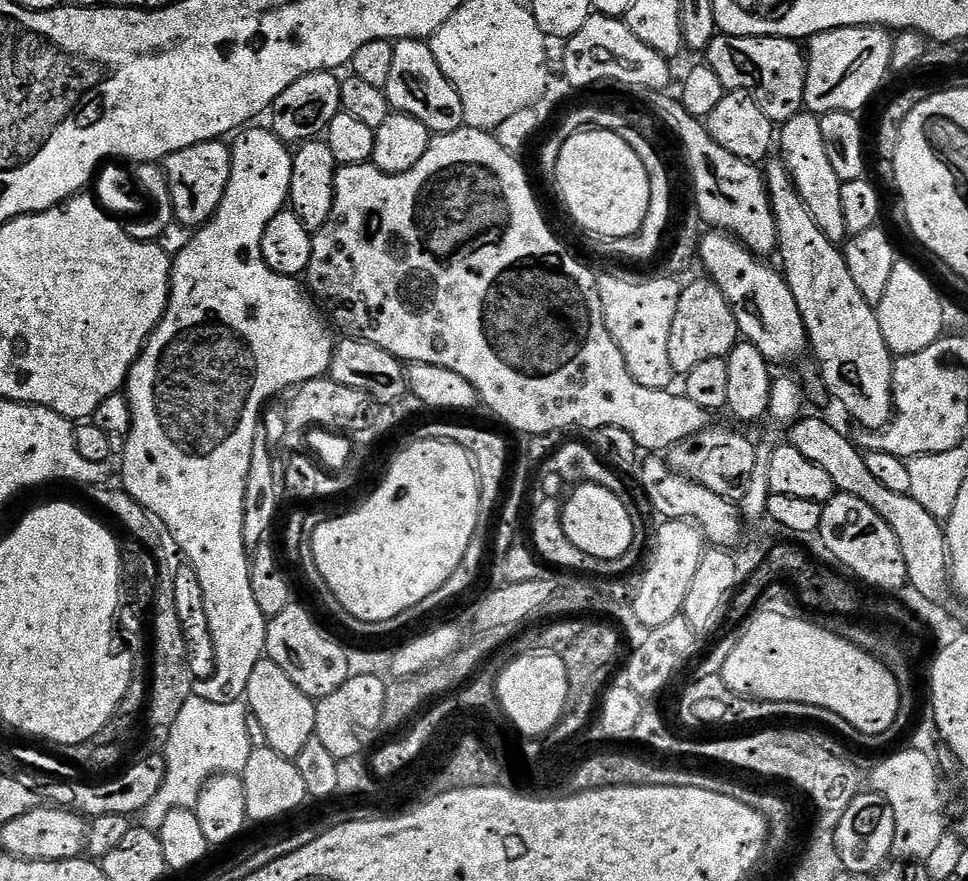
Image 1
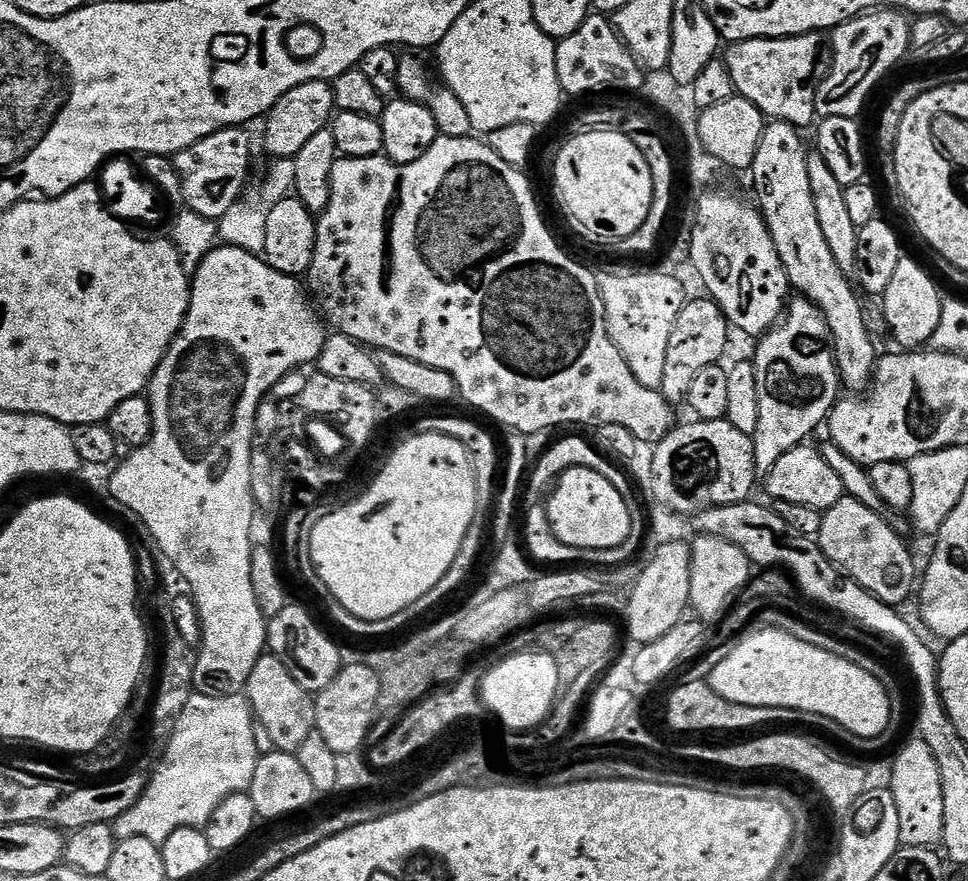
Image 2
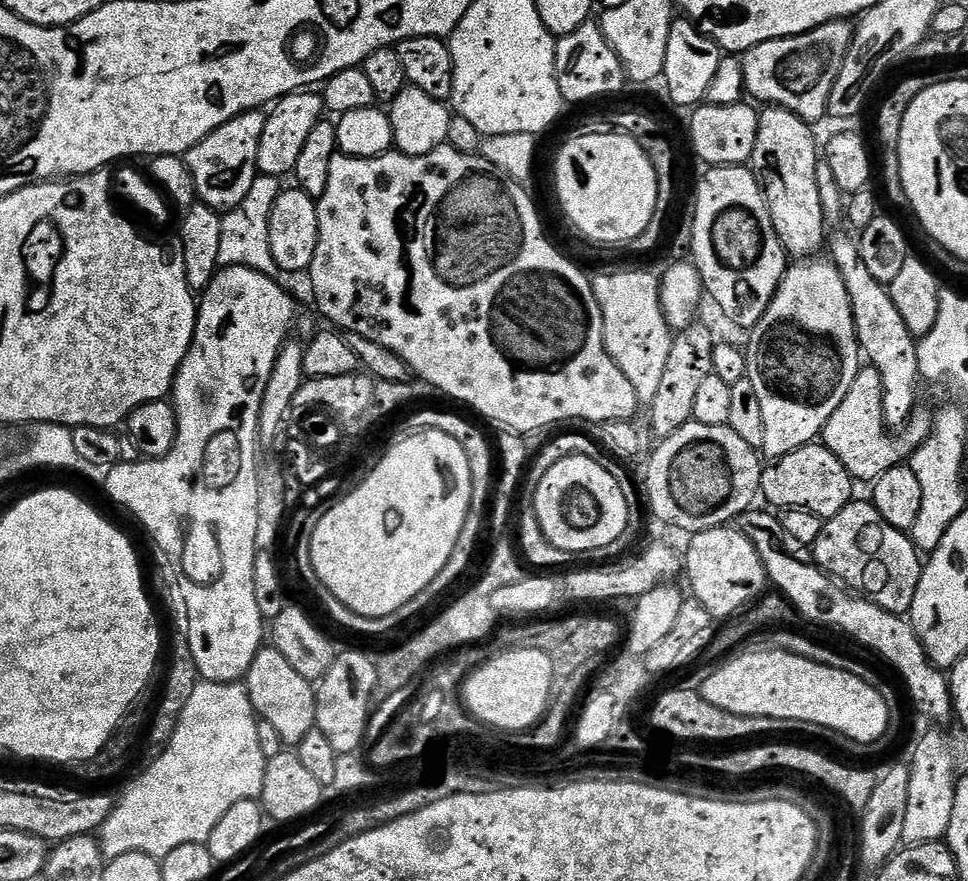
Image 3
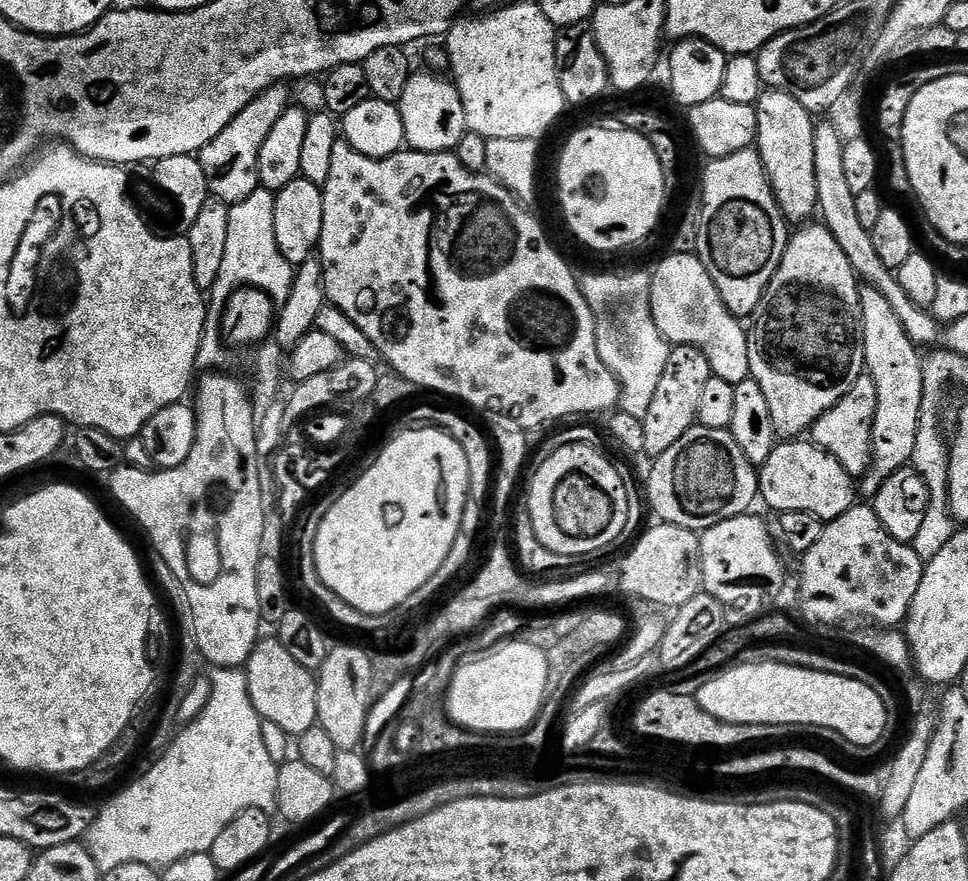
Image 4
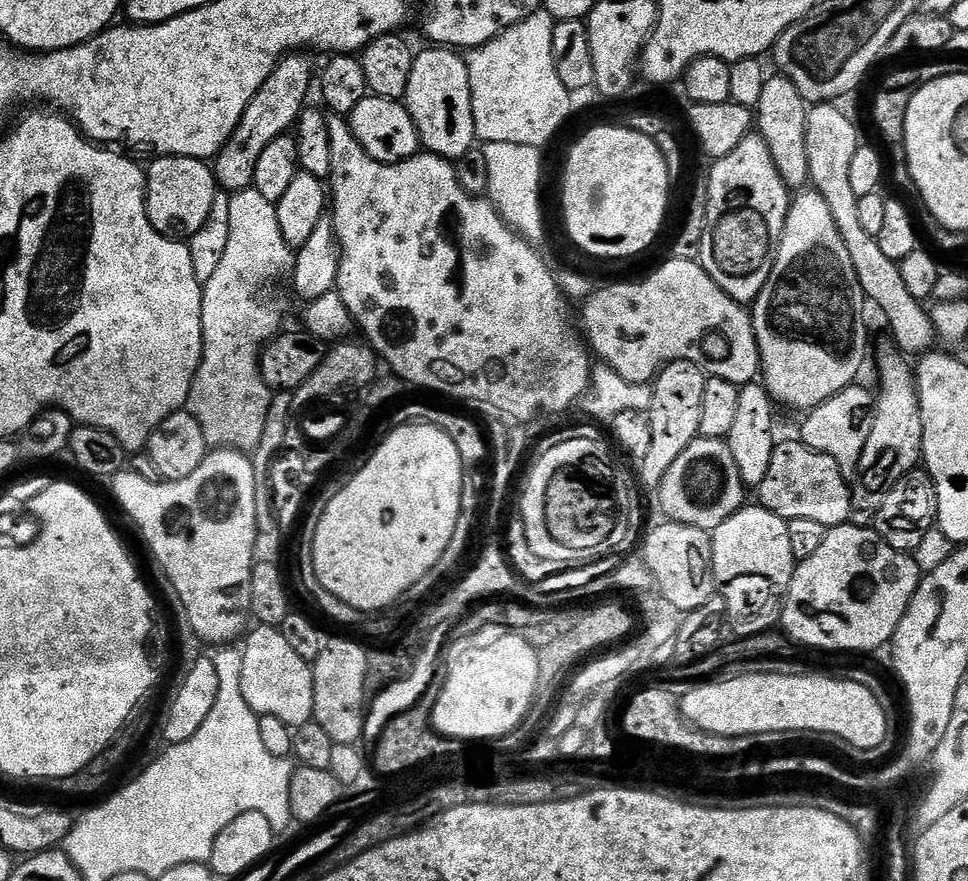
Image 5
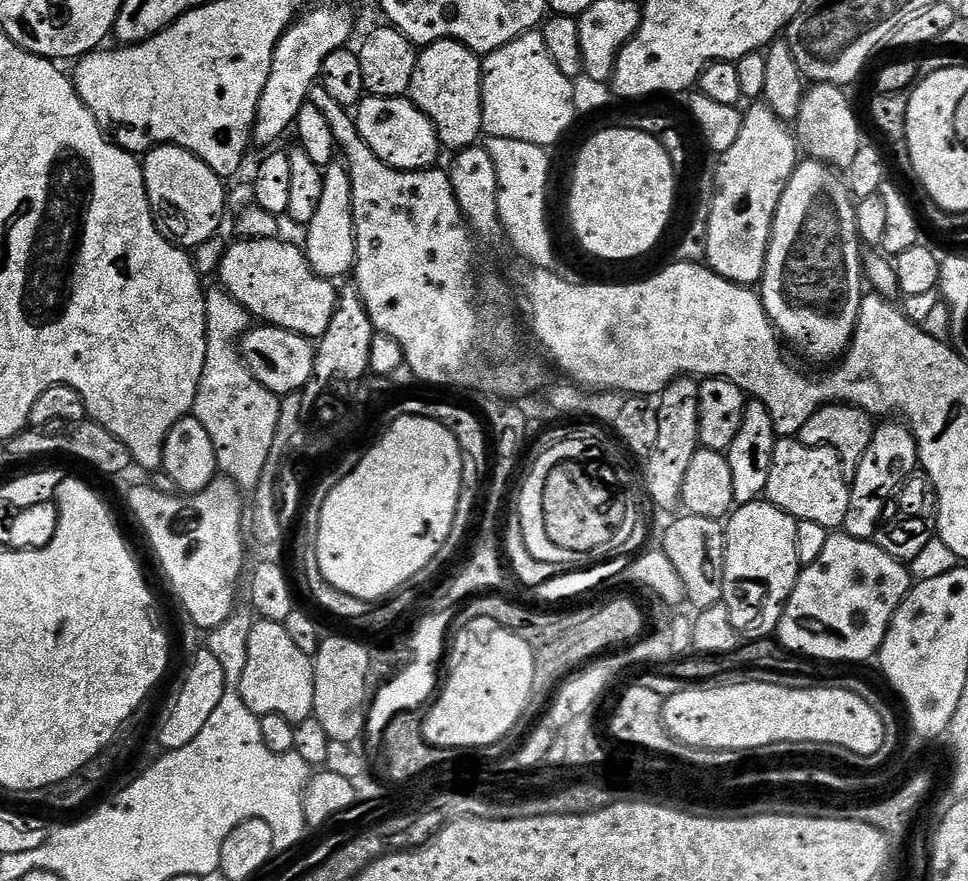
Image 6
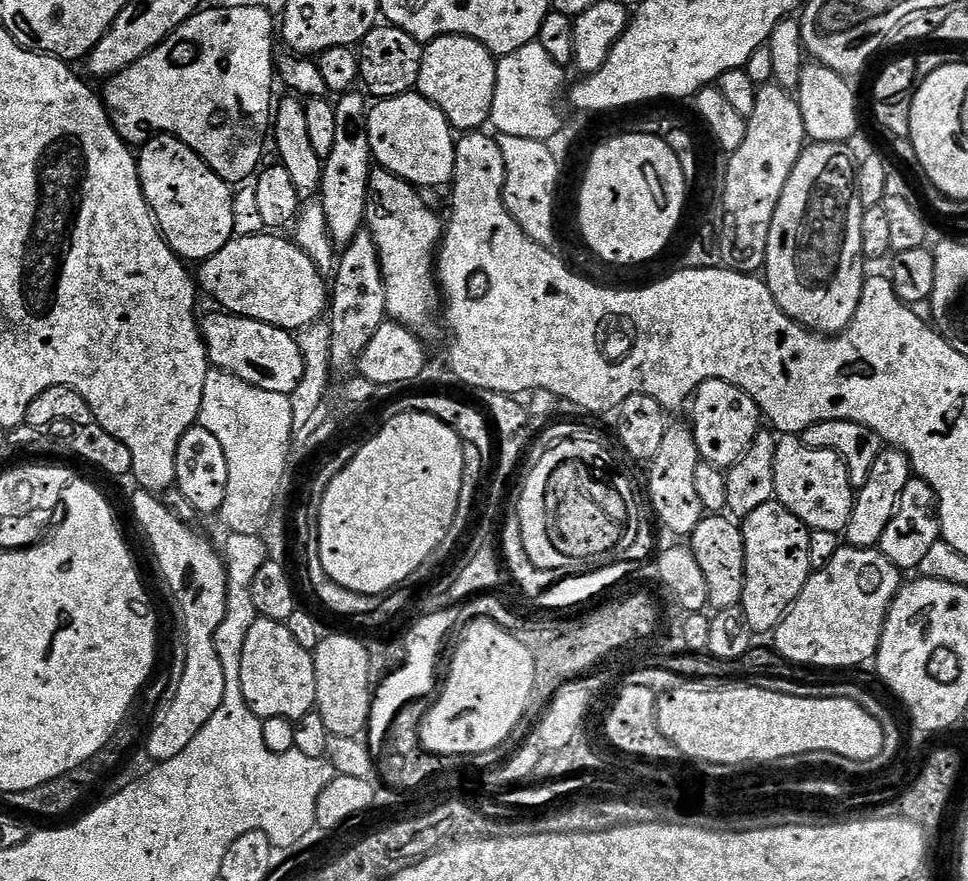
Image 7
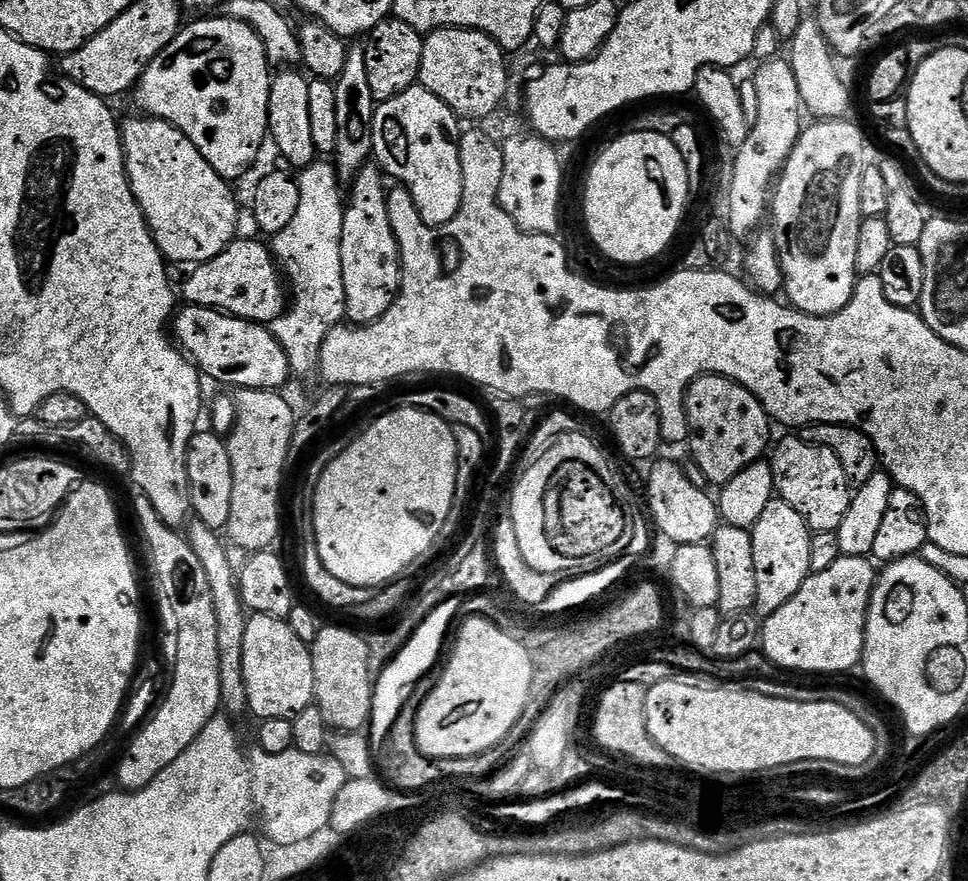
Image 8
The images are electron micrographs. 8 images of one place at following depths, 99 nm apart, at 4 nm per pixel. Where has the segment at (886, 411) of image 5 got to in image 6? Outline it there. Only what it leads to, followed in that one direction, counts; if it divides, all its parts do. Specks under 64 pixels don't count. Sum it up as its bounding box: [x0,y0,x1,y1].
[843,422,918,540]

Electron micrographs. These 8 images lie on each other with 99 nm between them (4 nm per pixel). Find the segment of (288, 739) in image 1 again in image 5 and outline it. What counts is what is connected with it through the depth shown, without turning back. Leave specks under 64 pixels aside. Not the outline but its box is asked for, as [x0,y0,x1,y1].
[242,626,314,730]

